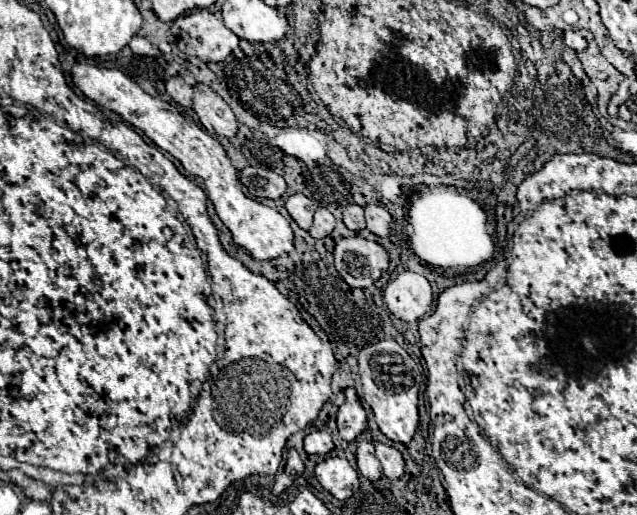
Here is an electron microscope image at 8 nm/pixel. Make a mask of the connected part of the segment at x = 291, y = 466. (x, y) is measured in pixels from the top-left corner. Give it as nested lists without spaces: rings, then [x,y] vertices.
[[[288,450],[288,458],[286,458],[286,464],[284,464],[284,472],[290,476],[290,478],[296,478],[304,472],[304,462],[300,460],[298,452],[296,450]]]

